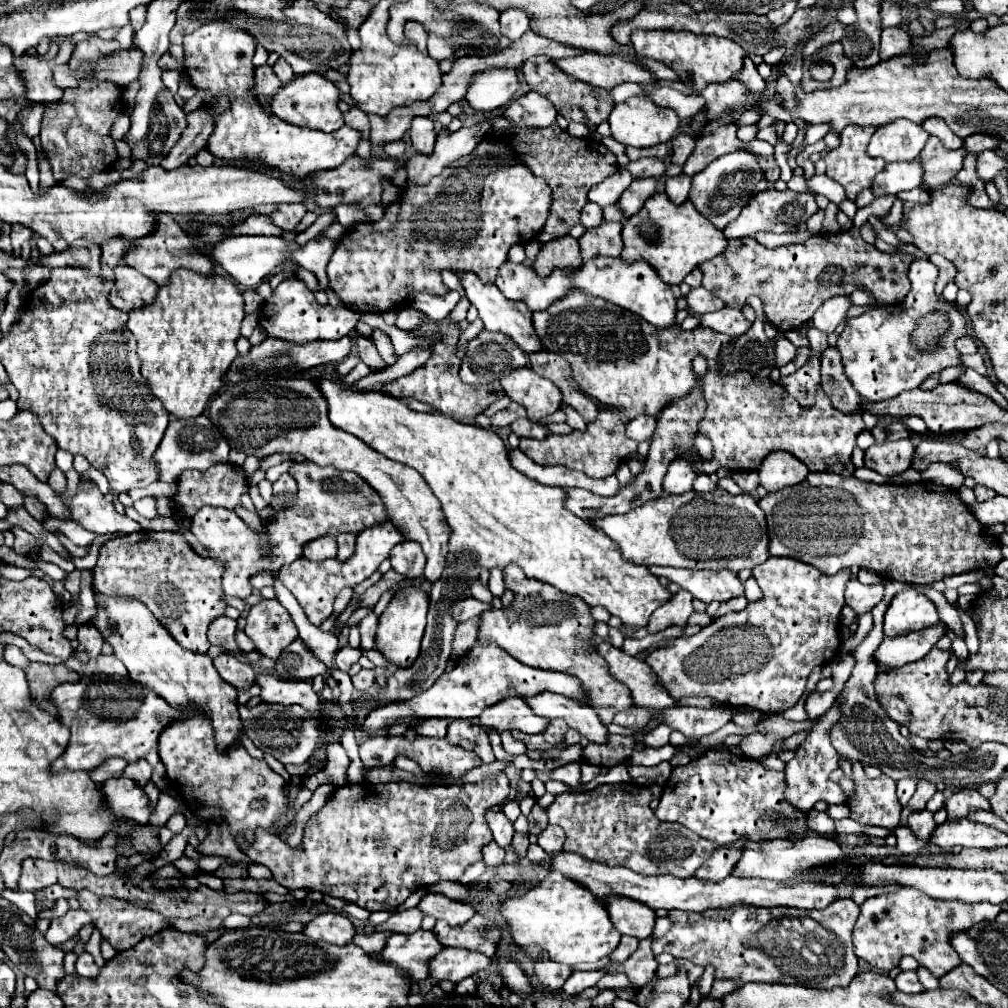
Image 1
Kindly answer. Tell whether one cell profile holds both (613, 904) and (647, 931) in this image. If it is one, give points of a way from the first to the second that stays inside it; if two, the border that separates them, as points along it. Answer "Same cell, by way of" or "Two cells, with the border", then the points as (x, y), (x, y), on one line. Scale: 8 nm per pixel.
Same cell, by way of (631, 914)

